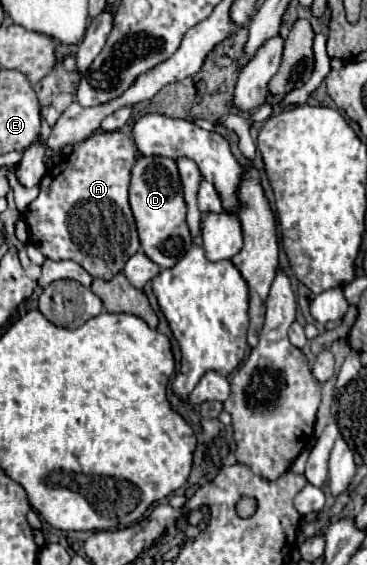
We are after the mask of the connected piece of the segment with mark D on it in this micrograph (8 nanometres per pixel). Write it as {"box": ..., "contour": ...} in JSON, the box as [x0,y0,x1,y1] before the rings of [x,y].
{"box":[129,157,193,269],"contour":[[[139,157],[131,169],[129,203],[145,255],[161,269],[173,267],[193,245],[185,223],[185,201],[177,163],[167,157]]]}

